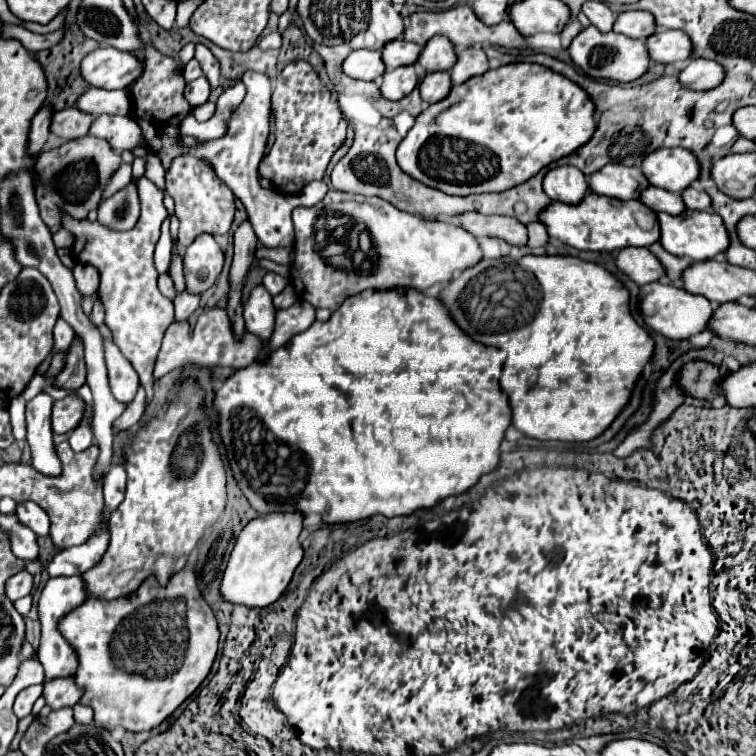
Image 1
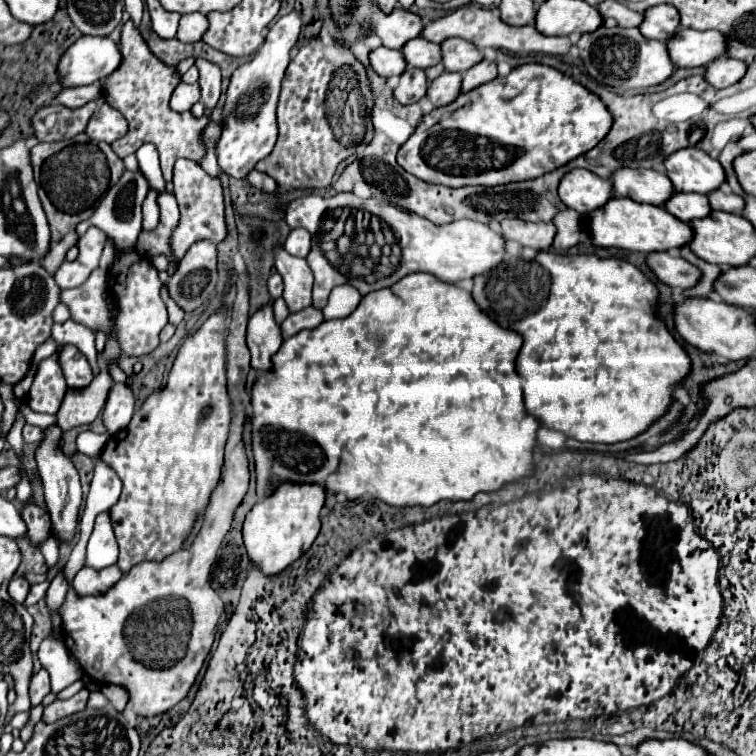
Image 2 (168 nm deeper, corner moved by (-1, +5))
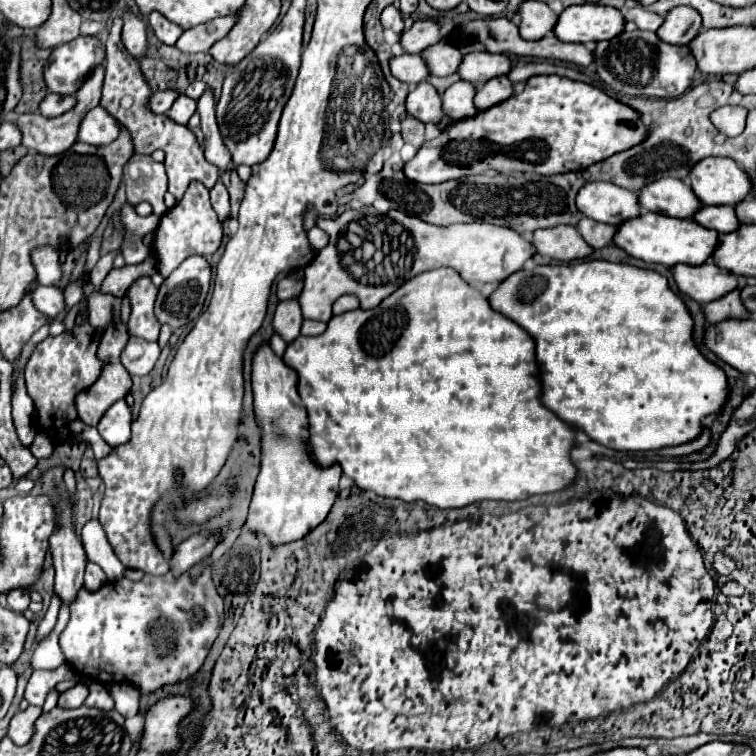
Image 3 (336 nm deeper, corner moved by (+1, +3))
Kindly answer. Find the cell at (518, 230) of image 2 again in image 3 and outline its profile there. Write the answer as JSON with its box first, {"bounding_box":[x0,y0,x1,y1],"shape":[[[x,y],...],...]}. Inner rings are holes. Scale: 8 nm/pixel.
{"bounding_box":[532,225,594,263],"shape":[[[572,225],[540,229],[534,233],[532,243],[540,255],[546,255],[546,257],[550,257],[554,261],[562,261],[562,263],[568,263],[574,259],[584,259],[594,251]]]}

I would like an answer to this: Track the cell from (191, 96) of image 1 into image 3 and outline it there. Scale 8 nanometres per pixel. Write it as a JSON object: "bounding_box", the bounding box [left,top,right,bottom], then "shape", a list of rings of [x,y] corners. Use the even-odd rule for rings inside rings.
{"bounding_box":[168,95,196,125],"shape":[[[180,95],[180,97],[174,101],[174,105],[170,107],[168,117],[170,117],[172,121],[180,123],[180,125],[186,125],[188,119],[194,115],[194,111],[196,111],[196,101],[192,101],[192,99],[186,97],[186,95]]]}

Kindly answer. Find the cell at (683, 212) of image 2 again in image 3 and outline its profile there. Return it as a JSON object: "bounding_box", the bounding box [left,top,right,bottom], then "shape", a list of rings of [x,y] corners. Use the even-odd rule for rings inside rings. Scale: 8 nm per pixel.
{"bounding_box":[694,205,740,233],"shape":[[[716,205],[716,207],[702,207],[696,215],[694,215],[694,221],[708,227],[708,229],[714,229],[718,233],[732,233],[740,227],[740,221],[736,217],[736,211],[734,207],[730,205]]]}

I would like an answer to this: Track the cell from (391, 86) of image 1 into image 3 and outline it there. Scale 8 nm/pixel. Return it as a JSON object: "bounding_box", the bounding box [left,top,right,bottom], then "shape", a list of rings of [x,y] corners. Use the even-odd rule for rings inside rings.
{"bounding_box":[406,81,442,125],"shape":[[[422,81],[416,89],[410,91],[406,99],[406,109],[424,125],[438,125],[442,119],[442,99],[428,81]]]}

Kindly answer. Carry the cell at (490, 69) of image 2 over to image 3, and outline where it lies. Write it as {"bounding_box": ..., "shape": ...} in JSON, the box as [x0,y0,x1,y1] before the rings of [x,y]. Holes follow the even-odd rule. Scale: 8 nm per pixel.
{"bounding_box":[474,77,512,111],"shape":[[[500,77],[500,79],[490,79],[486,85],[478,87],[474,103],[480,111],[494,107],[498,103],[504,103],[504,99],[512,97],[512,83],[508,77]]]}

